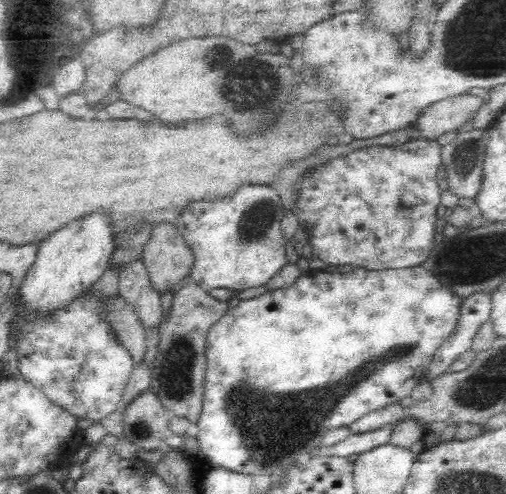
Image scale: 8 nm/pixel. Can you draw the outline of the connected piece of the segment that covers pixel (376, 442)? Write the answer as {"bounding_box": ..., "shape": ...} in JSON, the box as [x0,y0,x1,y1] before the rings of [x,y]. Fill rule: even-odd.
{"bounding_box":[310,420,402,458],"shape":[[[402,420],[395,421],[394,423],[381,426],[381,428],[369,431],[363,434],[352,434],[345,438],[345,440],[338,442],[336,445],[325,448],[324,446],[315,447],[310,453],[321,455],[339,455],[342,457],[353,458],[354,456],[368,451],[369,449],[381,446],[382,444],[389,443],[391,434],[395,430],[397,424],[401,424]]]}

